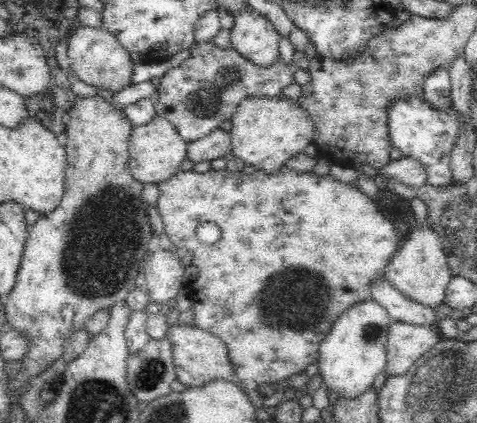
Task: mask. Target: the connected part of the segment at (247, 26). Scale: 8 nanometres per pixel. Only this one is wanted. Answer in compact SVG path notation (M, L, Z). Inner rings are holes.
M249 6L236 14L231 30L231 48L252 64L268 68L278 61L280 39L271 22Z

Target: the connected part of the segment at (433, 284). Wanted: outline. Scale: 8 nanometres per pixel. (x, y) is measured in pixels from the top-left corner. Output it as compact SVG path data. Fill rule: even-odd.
M431 227L424 231L414 228L408 240L399 247L392 260L386 265L383 278L396 289L396 292L401 292L404 299L434 309L444 303L446 288L453 277L445 256L441 240Z

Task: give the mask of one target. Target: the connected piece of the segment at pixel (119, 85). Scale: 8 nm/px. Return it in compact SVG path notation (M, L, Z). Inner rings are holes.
M82 25L67 40L66 50L73 77L94 86L98 93L113 94L133 85L135 63L131 52L110 31Z

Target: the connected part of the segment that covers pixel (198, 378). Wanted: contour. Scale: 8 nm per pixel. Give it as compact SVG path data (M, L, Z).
M177 324L168 328L167 340L172 344L173 362L177 378L186 388L202 388L214 381L233 382L235 371L231 364L228 349L220 338L193 326Z

